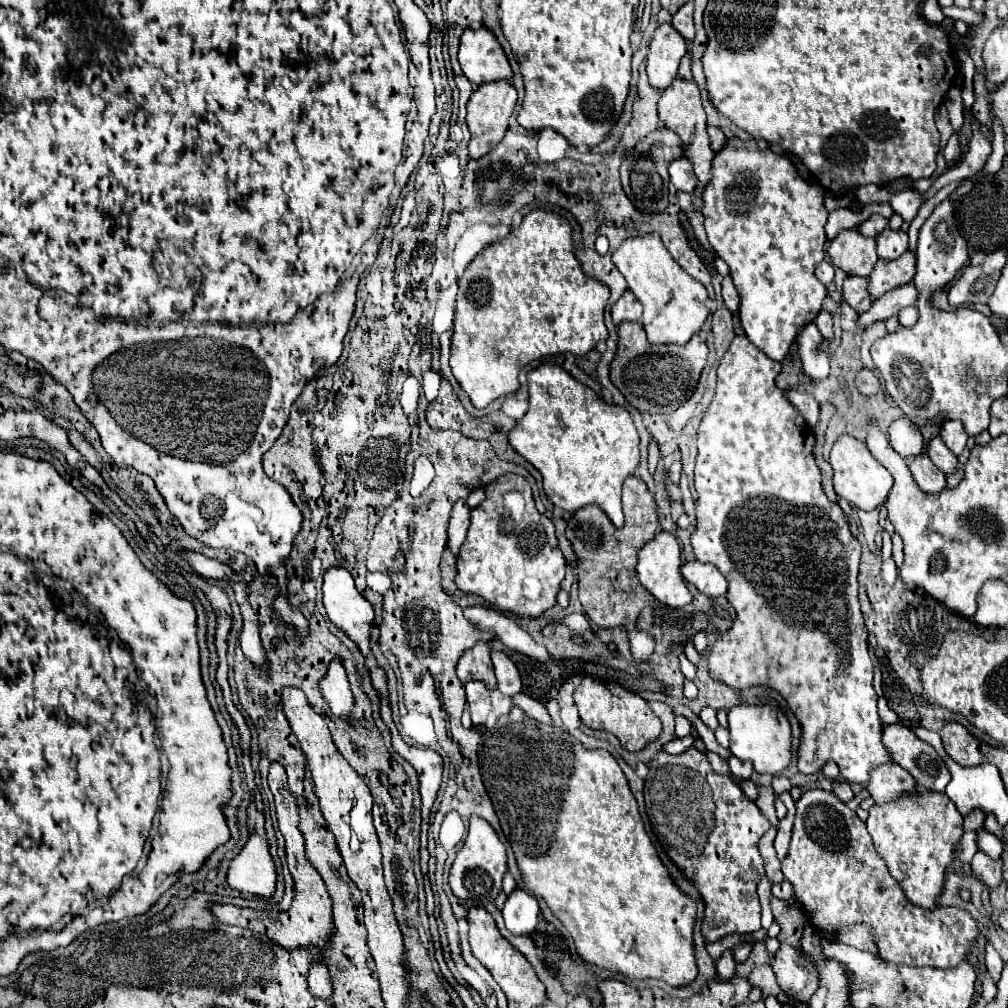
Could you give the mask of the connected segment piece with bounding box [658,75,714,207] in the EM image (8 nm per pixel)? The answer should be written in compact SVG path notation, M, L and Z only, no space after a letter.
M678 75L670 83L670 87L662 91L662 97L658 101L658 115L668 129L672 129L674 133L678 133L682 137L684 155L694 163L694 171L696 171L696 177L698 177L696 205L702 207L702 189L710 181L710 161L714 157L714 151L710 149L710 141L708 141L708 135L706 135L706 113L704 113L704 107L702 107L700 89L698 89L696 81L694 79L684 79L684 77Z

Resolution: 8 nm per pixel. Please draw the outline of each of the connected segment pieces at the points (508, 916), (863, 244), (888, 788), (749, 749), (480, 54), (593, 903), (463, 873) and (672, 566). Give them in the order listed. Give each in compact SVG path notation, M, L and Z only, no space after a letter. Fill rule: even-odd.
M516 887L508 895L506 905L502 909L506 929L512 931L514 935L532 933L536 923L538 923L538 913L540 913L540 907L538 907L536 897L520 887Z
M856 229L838 233L838 237L830 241L828 255L836 267L844 269L848 275L858 277L868 277L874 263L878 261L876 241L872 237L860 235Z
M882 765L874 769L866 787L872 799L876 801L876 805L896 801L902 797L902 793L910 793L910 795L918 793L916 779L912 779L912 775L908 775L908 771L904 771L898 765Z
M736 705L728 711L730 751L742 761L750 761L754 771L778 775L792 761L792 727L784 711L774 705Z
M486 27L466 29L462 33L458 61L474 85L512 79L512 69L502 47Z
M514 707L508 717L496 721L492 731L484 731L478 761L484 787L496 805L526 889L548 903L570 931L582 959L628 979L660 979L670 987L686 987L696 981L698 965L692 937L696 901L680 891L658 857L616 759L606 749L586 749L566 729L544 725Z
M480 817L470 819L468 837L458 851L452 867L450 867L450 887L458 899L470 899L478 905L494 901L498 891L502 889L502 877L506 873L506 847L500 843L492 825Z
M660 529L652 541L648 541L648 543L644 543L644 547L640 547L636 573L638 573L640 583L664 605L668 605L672 609L682 609L684 605L688 605L692 601L692 593L680 573L680 545L672 533Z

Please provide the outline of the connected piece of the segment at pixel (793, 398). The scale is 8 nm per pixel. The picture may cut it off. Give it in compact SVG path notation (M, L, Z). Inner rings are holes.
M786 391L786 399L790 399L790 403L800 411L800 415L808 423L808 427L816 427L820 407L812 395L802 395L798 391Z

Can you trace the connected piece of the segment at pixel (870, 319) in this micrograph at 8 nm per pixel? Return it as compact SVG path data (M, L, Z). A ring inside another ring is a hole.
M908 283L908 285L902 285L898 289L884 293L880 299L876 299L872 303L872 307L866 313L860 313L858 327L866 329L868 325L872 325L876 321L886 321L888 317L898 315L898 311L902 307L916 305L916 297L918 297L918 291L916 291L914 283Z

